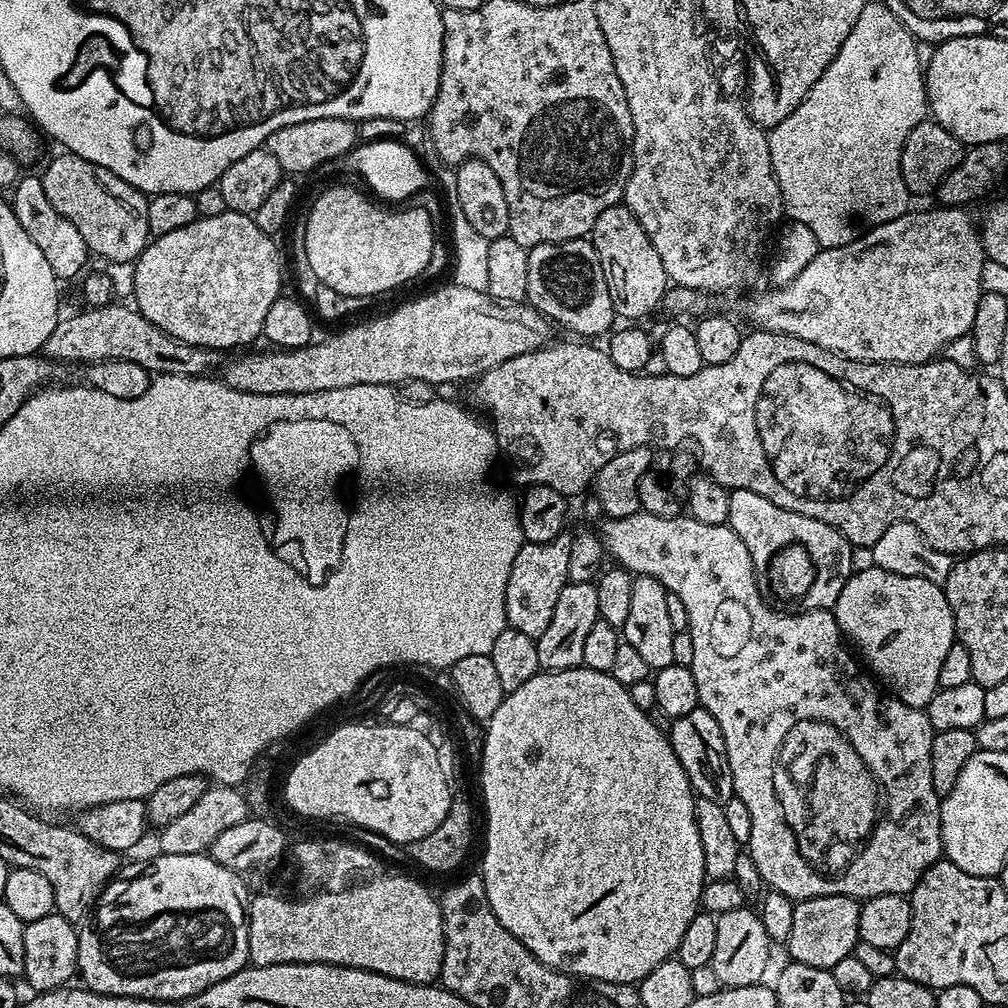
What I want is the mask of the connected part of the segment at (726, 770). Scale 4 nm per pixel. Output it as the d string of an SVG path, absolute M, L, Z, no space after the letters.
M705 708L690 710L690 714L677 716L673 719L670 733L672 749L682 762L692 783L692 791L699 798L710 798L710 802L726 803L732 797L732 775L726 758L726 742L722 738L722 730L718 730L718 722L714 714Z

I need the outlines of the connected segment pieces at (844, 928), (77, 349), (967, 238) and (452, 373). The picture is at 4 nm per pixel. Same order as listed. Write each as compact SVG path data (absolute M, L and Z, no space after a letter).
M823 896L801 900L794 910L794 923L790 925L790 938L786 941L786 948L793 961L836 970L844 959L855 953L856 945L860 940L860 904L848 896Z
M109 302L89 307L84 310L88 312L80 312L77 316L65 315L54 326L50 338L46 338L43 355L68 366L87 366L97 360L125 360L142 366L150 374L162 376L203 376L211 373L216 363L221 363L221 353L217 349L182 342L154 326L154 322L146 319L135 307L127 308L124 304Z
M935 206L929 212L909 210L903 216L894 218L885 224L878 224L863 233L862 239L851 240L841 248L821 248L820 253L794 278L783 286L769 287L769 292L760 292L748 304L748 316L757 329L765 332L784 332L794 338L802 338L802 342L810 342L814 346L822 346L822 350L833 352L847 360L861 360L867 364L927 364L929 360L939 357L948 344L955 339L969 335L972 331L974 314L978 314L978 302L982 295L982 266L986 262L984 243L975 223L968 224L968 216L963 207L946 208Z
M448 282L445 288L436 288L409 304L398 305L389 316L376 316L365 324L352 324L304 348L268 350L272 352L252 352L249 356L240 356L223 365L222 379L234 390L271 396L310 394L359 384L396 386L399 380L425 380L428 384L439 386L460 380L471 381L510 358L518 358L518 354L543 348L553 339L552 331L554 328L549 320L527 302L501 304L493 300L487 291L466 290L466 286Z

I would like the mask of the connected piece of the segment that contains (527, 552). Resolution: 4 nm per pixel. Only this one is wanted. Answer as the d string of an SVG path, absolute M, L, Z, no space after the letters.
M561 534L550 542L525 542L520 547L518 558L514 558L514 566L510 566L510 578L506 582L507 627L522 630L522 634L535 638L545 632L546 626L550 626L558 594L562 594L564 585L569 583L566 562L570 562L571 544L572 536Z

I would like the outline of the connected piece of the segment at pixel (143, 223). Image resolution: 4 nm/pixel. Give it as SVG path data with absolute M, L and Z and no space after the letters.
M63 155L54 157L48 169L42 172L50 206L78 229L93 257L114 262L136 261L150 242L149 197L94 162L81 156Z

